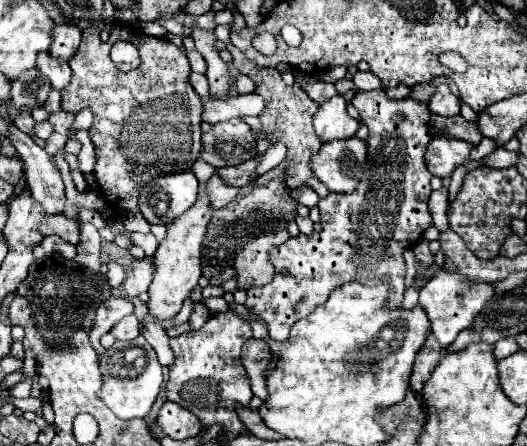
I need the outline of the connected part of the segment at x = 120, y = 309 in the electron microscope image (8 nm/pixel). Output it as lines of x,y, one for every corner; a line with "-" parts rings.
108,298
98,310
96,310
96,320
94,320
94,328
90,332
90,340
92,346
99,356
106,353
106,349
100,344
102,334
106,334
116,322
120,322
124,316
134,312
134,304
126,298

